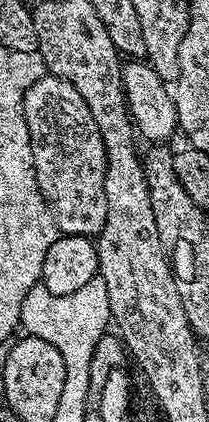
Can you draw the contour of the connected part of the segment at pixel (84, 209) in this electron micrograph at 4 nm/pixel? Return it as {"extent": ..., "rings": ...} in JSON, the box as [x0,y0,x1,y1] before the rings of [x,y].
{"extent":[24,74,107,238],"rings":[[[46,74],[24,94],[24,118],[31,136],[36,182],[56,214],[58,229],[64,234],[90,238],[100,234],[107,216],[106,189],[103,188],[103,180],[106,179],[106,148],[103,147],[103,138],[97,123],[92,119],[87,102],[61,77]]]}

